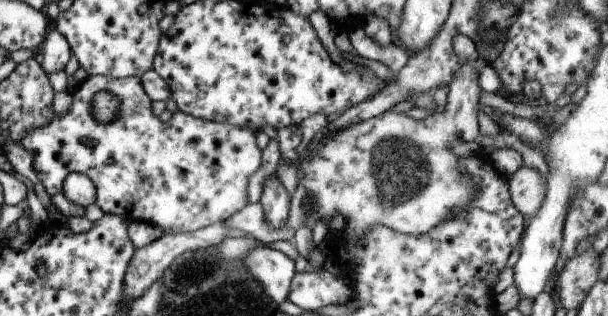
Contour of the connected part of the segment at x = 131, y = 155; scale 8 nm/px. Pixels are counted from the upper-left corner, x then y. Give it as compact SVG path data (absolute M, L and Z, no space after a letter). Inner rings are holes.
M88 76L78 82L71 95L71 104L63 116L55 115L43 128L33 128L23 134L20 147L31 154L31 168L57 213L65 217L81 217L84 208L73 204L63 196L61 184L69 173L84 174L95 186L95 204L104 215L115 215L124 221L139 221L156 226L161 231L185 233L196 231L229 218L247 201L247 180L261 164L261 151L255 142L255 130L249 128L211 122L191 114L177 111L166 121L151 112L151 101L139 77L120 79L105 76ZM95 92L109 92L119 100L117 120L101 124L91 114L91 98Z

